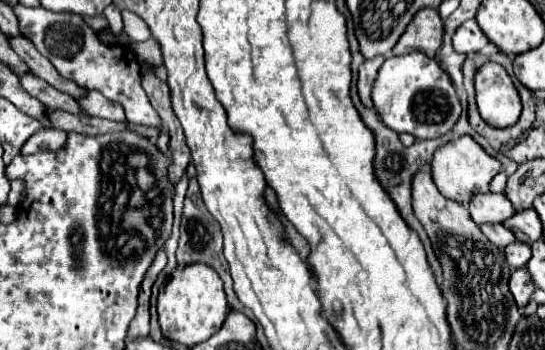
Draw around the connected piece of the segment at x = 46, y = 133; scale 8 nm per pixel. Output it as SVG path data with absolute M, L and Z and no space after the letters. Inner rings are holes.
M45 127L43 131L37 131L35 135L31 135L31 139L23 145L21 153L29 155L29 153L39 153L39 151L59 151L63 149L67 139L65 131L59 131L55 127Z

